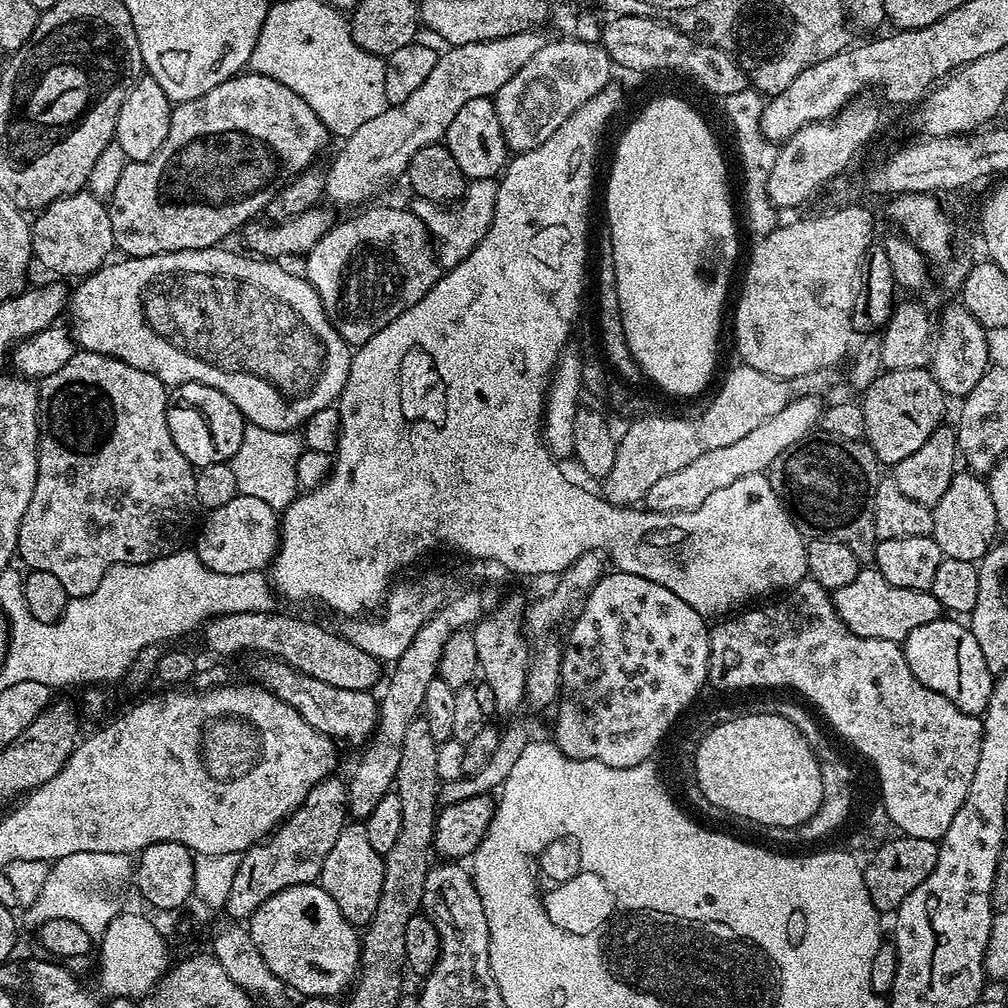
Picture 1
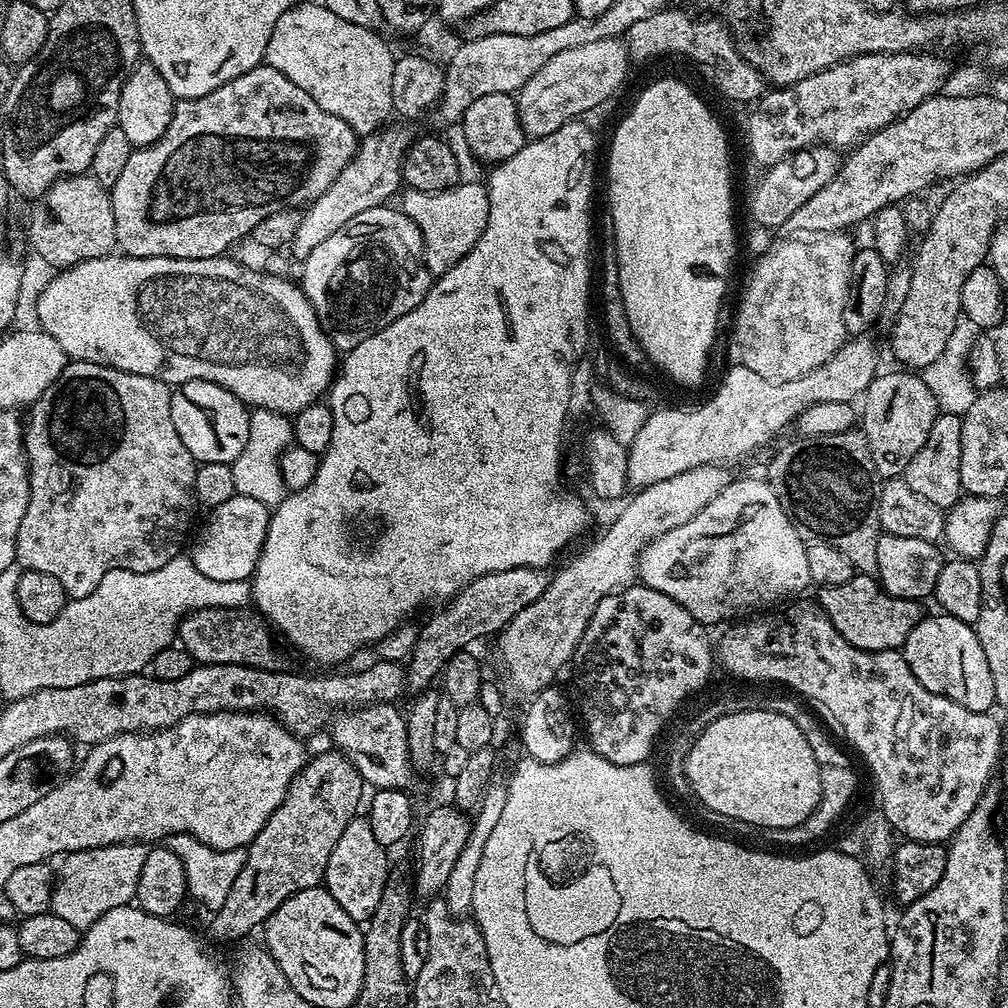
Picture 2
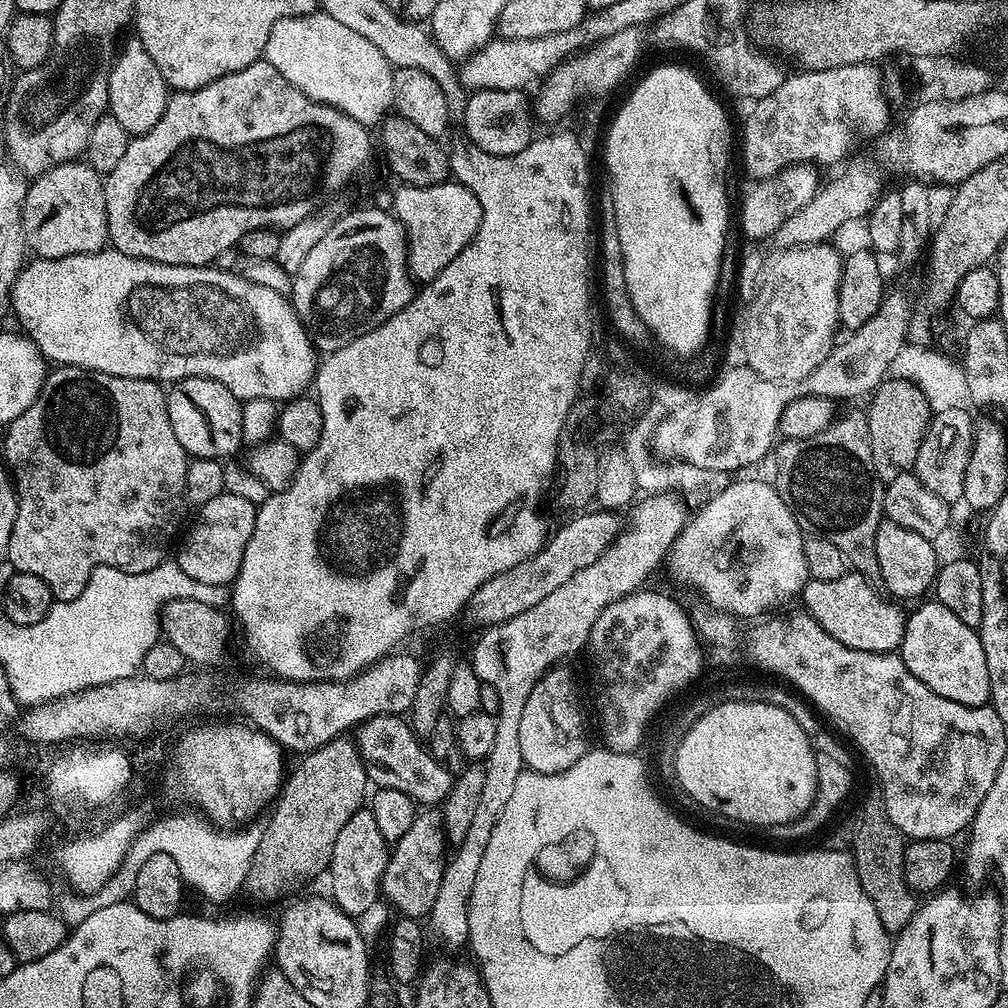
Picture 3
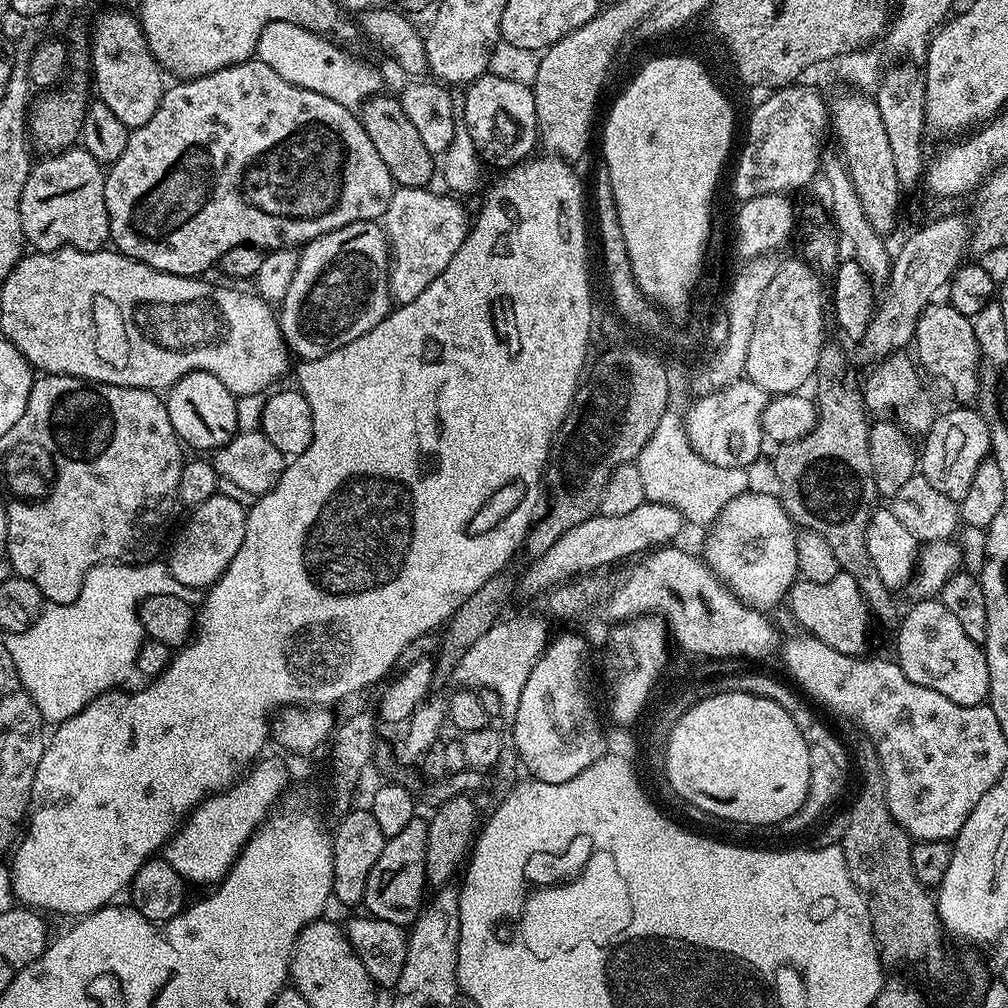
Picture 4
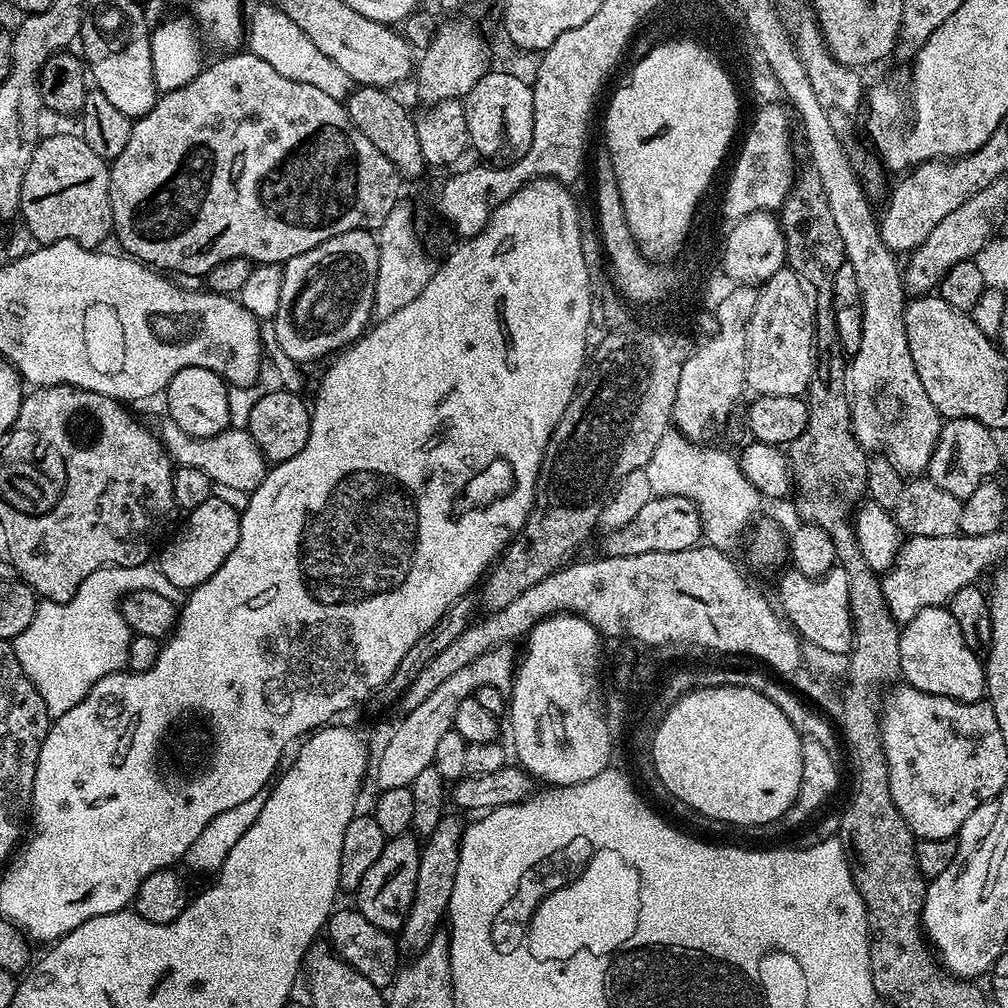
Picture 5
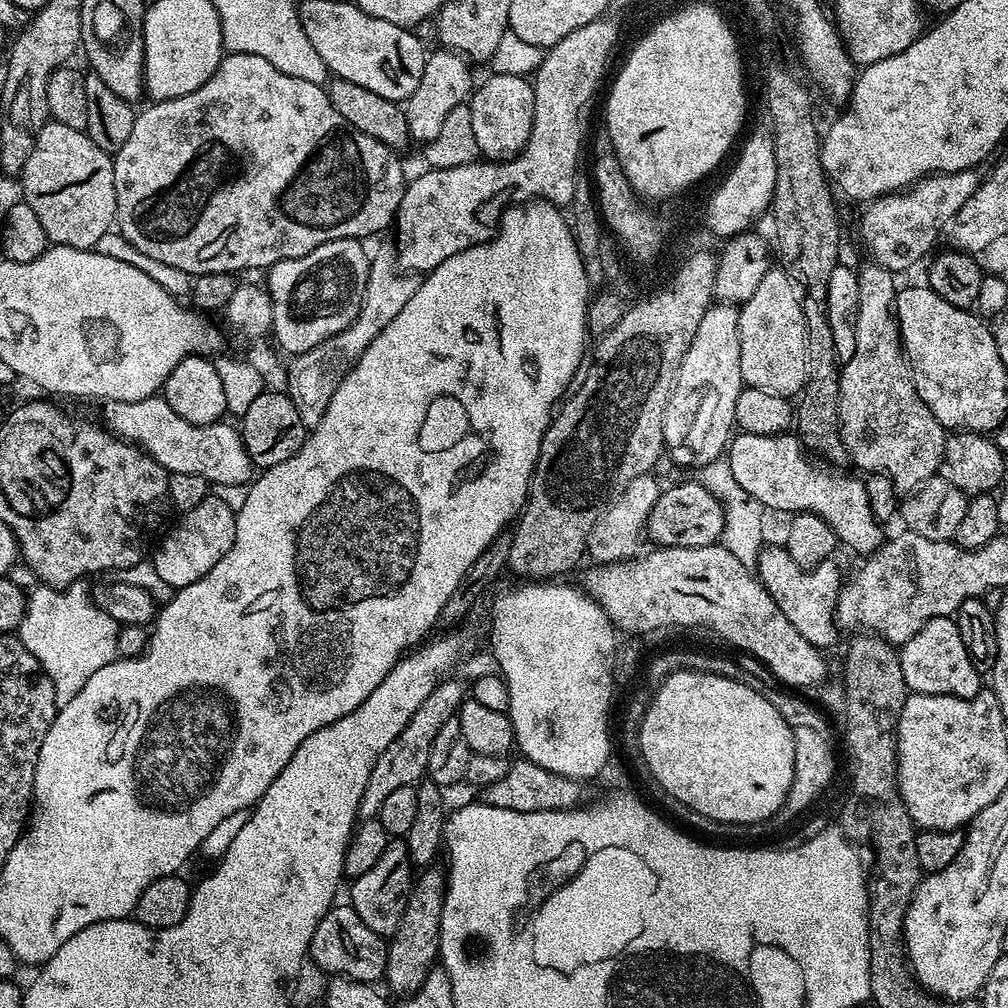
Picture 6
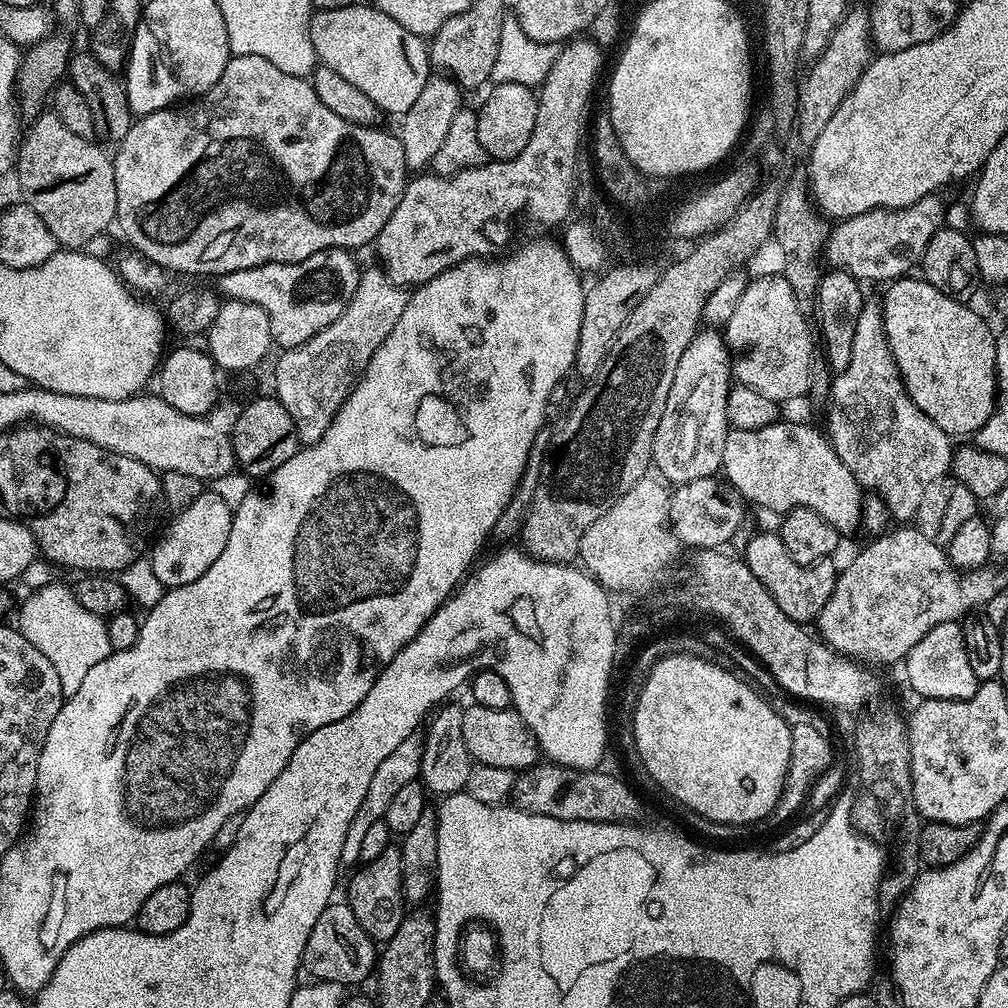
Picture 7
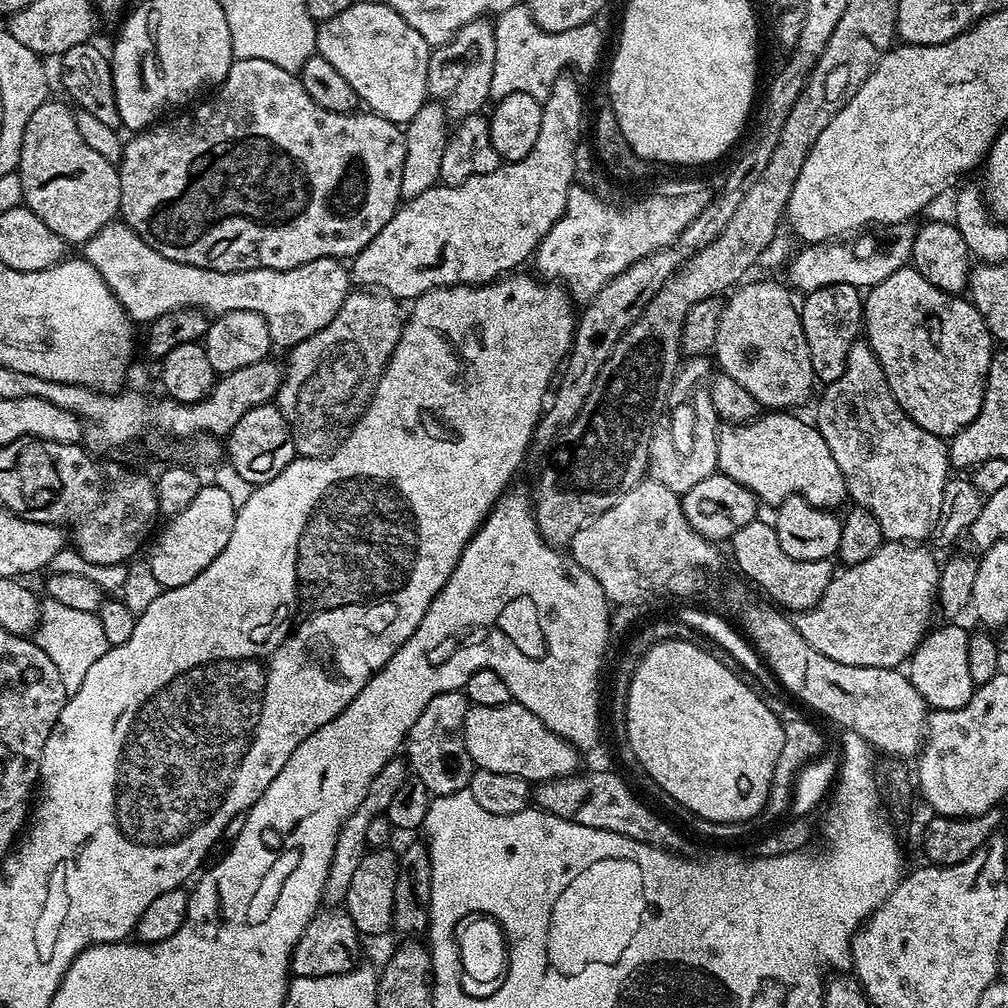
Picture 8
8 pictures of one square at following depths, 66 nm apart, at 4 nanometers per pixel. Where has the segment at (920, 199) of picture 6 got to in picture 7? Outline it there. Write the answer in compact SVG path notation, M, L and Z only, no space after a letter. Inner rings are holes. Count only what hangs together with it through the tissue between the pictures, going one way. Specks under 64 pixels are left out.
M935 195L922 198L905 208L871 208L866 214L852 216L849 220L839 221L829 231L826 245L826 260L833 269L848 272L854 279L861 282L867 280L884 280L891 282L909 275L911 268L915 269L920 263L926 250L926 242L934 238L936 231L945 223L944 204Z

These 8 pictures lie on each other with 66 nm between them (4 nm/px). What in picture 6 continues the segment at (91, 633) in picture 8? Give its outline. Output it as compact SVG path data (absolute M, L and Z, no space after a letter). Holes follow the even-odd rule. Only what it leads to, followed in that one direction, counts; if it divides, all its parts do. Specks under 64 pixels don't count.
M77 582L63 590L49 588L47 586L36 586L27 593L27 608L18 629L18 639L26 650L34 656L42 666L42 670L54 684L54 694L57 705L70 702L82 686L90 679L94 670L102 670L110 661L117 659L116 643L118 642L118 625L114 618L98 608L89 596L89 585Z

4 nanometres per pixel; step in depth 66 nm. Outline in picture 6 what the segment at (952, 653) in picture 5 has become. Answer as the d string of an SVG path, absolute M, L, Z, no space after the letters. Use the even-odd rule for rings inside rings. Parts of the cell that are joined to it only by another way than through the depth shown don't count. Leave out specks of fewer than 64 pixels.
M952 616L930 618L930 622L926 622L926 626L918 630L918 634L914 634L914 638L910 638L902 645L899 654L904 681L912 692L935 696L957 696L969 700L982 690L980 684L982 673L971 661Z

